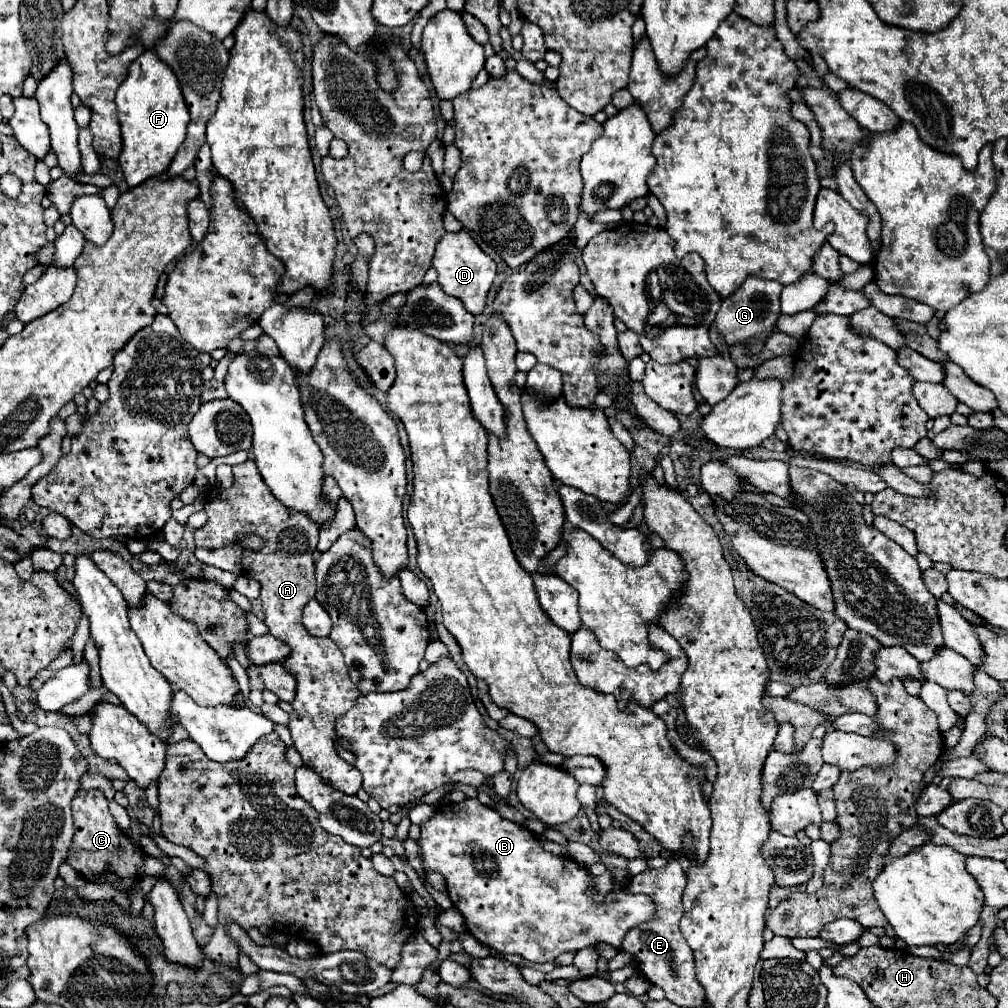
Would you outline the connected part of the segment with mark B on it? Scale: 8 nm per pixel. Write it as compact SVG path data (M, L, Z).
M468 799L462 805L440 805L432 819L420 825L420 861L424 873L436 871L446 879L446 891L454 907L462 913L468 931L488 947L494 947L502 953L516 953L528 961L550 961L564 951L578 951L596 941L604 941L616 949L622 945L624 933L648 921L654 915L654 905L644 895L628 895L624 891L608 893L606 897L588 897L584 891L592 885L592 873L582 869L576 861L568 857L556 857L544 851L538 839L524 829L522 825L504 819L498 811Z

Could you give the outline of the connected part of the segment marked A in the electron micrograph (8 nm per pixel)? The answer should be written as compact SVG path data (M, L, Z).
M244 461L232 465L234 483L230 489L214 487L206 495L206 515L208 521L204 527L194 531L196 547L220 549L238 545L242 535L258 535L264 539L264 549L260 553L248 553L242 549L242 575L256 579L262 585L260 599L264 607L264 623L270 633L284 641L292 653L284 661L284 669L296 679L296 697L292 701L288 729L296 751L302 755L304 765L316 769L324 781L334 789L344 791L346 795L356 795L362 787L360 771L354 765L348 765L334 747L336 737L336 719L342 717L354 703L360 691L348 677L342 653L336 643L330 639L312 637L302 625L304 605L314 599L316 581L314 581L314 551L318 543L318 527L312 525L312 519L306 513L288 509L264 485L260 471L254 461Z

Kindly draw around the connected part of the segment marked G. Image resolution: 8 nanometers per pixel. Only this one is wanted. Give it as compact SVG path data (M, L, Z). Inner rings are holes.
M750 275L742 283L740 291L728 295L728 299L722 299L722 305L714 323L718 333L722 333L722 337L726 339L726 343L734 345L734 343L746 343L752 337L768 337L780 313L780 291L782 291L782 285L778 281L768 281L768 279Z

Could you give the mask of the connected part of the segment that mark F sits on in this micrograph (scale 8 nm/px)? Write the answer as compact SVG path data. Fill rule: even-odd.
M146 49L138 59L132 61L126 81L118 87L116 105L124 141L118 161L128 185L136 187L150 177L166 173L172 157L186 139L190 121L188 107L184 105L176 73L172 73L172 69L168 69L168 65L158 59L154 49Z

